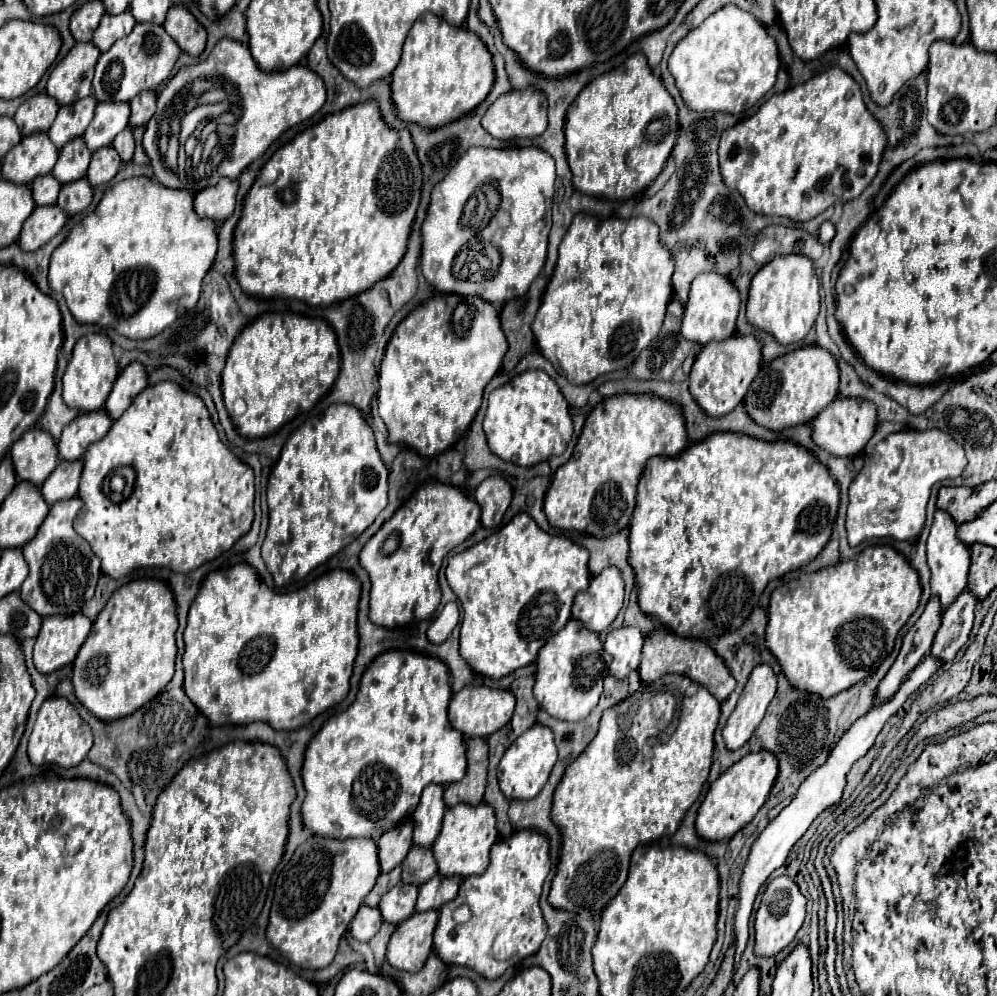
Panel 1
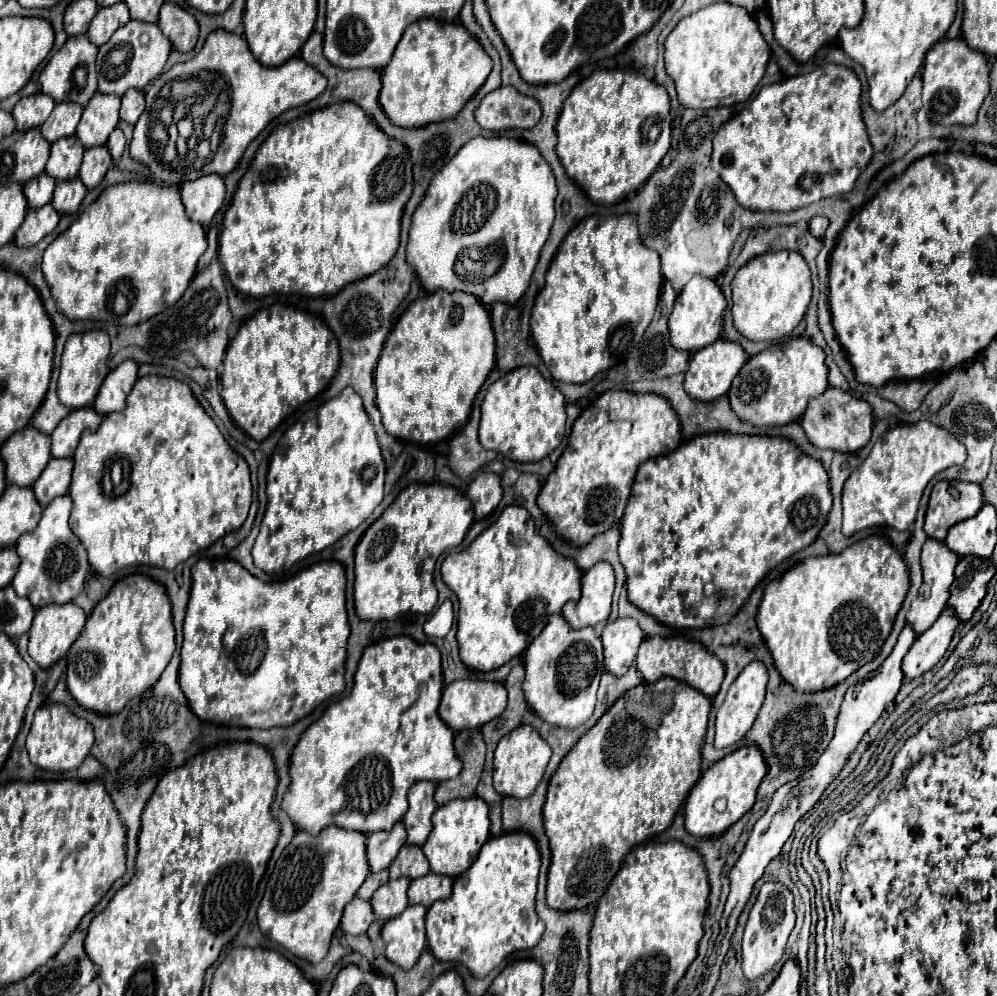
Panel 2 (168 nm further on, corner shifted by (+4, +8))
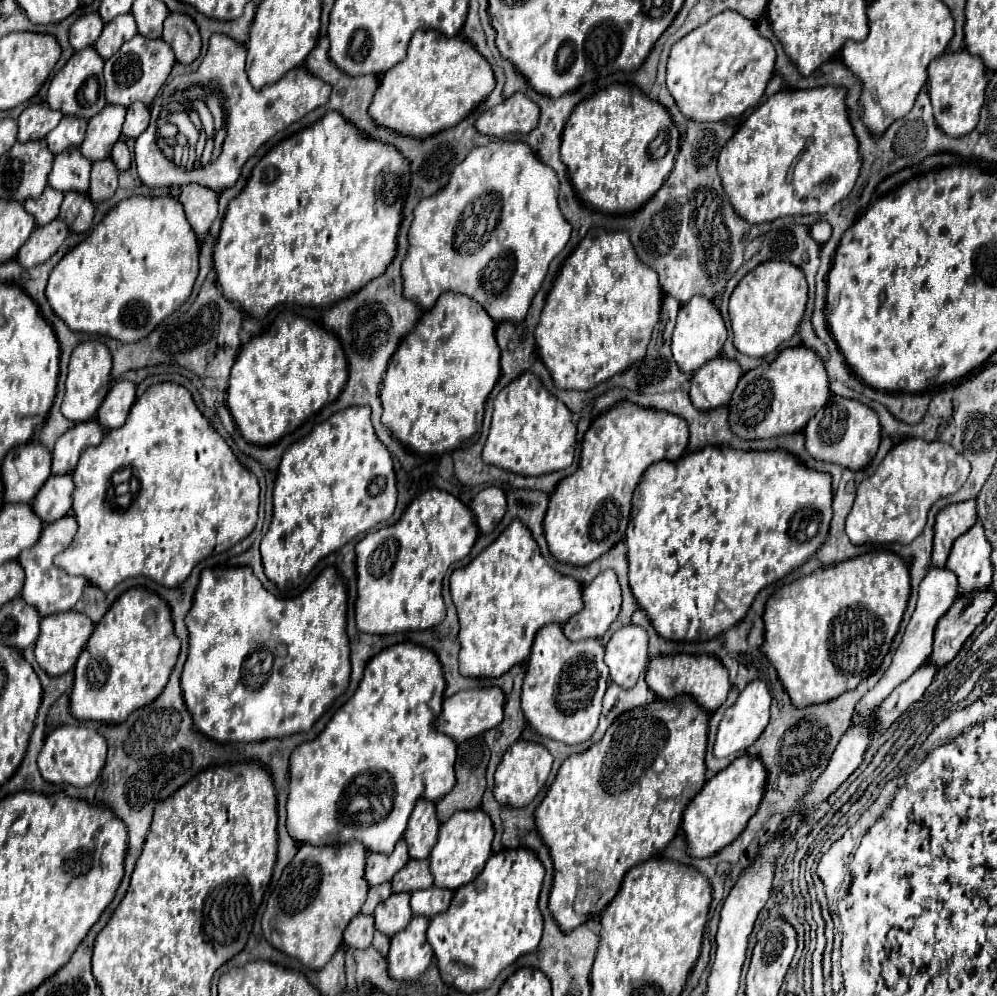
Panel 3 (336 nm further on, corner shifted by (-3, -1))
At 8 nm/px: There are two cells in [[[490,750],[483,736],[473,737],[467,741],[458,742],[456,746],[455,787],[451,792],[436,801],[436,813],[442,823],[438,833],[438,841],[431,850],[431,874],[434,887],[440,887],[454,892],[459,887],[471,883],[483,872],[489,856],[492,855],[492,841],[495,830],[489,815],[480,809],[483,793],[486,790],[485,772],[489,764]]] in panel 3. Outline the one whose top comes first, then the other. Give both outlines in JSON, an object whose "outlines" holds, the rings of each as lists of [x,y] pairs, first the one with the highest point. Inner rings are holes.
{"outlines":[[[[483,736],[458,742],[456,746],[455,787],[436,801],[436,813],[440,823],[445,823],[455,811],[477,809],[486,790],[485,772],[489,764],[490,750]]],[[[483,809],[455,811],[451,817],[441,825],[438,841],[431,850],[431,874],[434,887],[440,887],[454,892],[459,887],[471,883],[483,872],[489,856],[492,855],[492,841],[495,830],[489,815]]]]}

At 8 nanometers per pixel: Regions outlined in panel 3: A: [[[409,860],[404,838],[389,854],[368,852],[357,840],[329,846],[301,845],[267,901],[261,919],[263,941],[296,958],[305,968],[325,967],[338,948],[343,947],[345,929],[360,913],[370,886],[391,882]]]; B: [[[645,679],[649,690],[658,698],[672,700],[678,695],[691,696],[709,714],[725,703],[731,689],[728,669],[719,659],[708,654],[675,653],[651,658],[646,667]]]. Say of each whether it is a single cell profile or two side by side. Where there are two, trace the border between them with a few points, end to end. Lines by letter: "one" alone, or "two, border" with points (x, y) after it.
A: two, border (368, 852), (365, 857), (363, 877), (369, 886)
B: one

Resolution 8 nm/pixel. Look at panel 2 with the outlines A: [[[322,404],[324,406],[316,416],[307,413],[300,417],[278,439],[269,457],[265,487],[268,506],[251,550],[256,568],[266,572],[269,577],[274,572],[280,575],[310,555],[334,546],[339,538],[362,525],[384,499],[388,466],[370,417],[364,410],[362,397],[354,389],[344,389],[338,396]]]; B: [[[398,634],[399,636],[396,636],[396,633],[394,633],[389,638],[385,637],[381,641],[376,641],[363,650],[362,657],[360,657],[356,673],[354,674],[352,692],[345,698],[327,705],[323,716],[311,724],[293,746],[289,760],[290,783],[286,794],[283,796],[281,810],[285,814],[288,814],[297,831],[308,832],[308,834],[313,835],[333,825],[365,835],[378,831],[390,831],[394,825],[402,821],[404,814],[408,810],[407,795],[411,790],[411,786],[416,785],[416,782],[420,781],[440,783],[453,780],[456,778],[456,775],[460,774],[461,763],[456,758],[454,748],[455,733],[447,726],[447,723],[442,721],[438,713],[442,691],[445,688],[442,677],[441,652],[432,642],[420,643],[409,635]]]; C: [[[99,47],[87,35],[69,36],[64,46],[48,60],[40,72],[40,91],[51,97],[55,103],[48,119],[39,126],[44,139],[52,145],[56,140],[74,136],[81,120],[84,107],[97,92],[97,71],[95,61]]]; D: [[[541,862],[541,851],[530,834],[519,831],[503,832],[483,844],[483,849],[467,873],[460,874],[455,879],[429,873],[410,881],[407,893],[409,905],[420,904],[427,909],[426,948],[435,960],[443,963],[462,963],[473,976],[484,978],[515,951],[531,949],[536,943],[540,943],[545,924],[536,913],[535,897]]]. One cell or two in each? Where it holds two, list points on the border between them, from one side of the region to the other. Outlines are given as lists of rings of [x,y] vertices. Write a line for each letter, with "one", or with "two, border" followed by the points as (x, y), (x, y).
A: one
B: one
C: two, border (55, 104), (71, 101), (83, 107)
D: two, border (453, 879), (449, 896), (446, 899), (434, 901), (427, 909)

